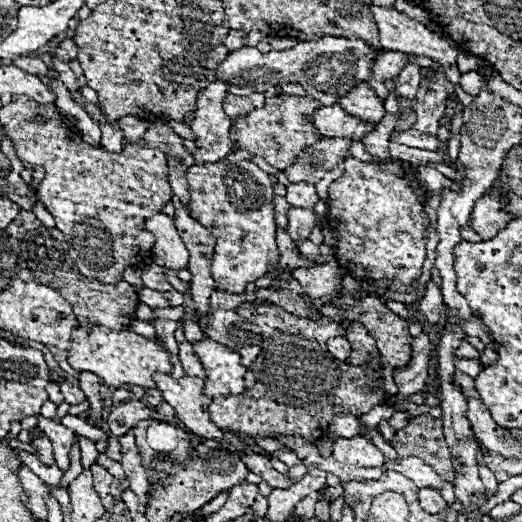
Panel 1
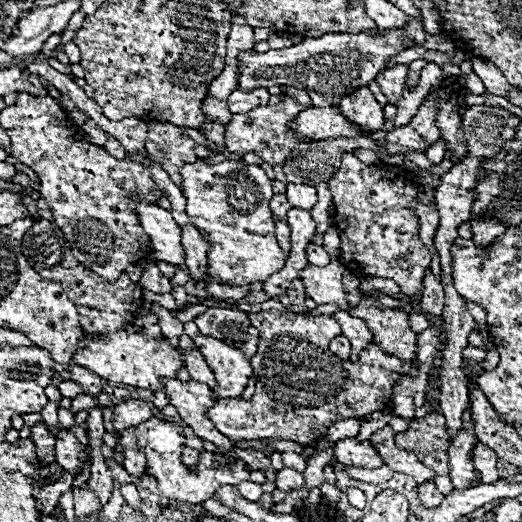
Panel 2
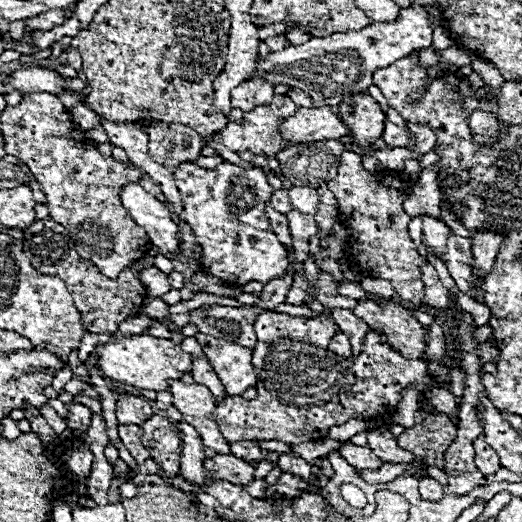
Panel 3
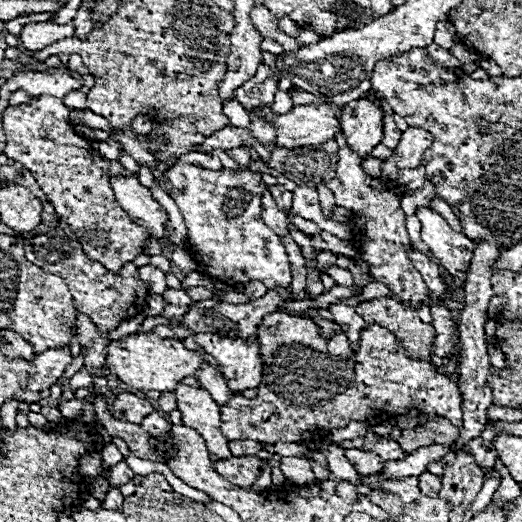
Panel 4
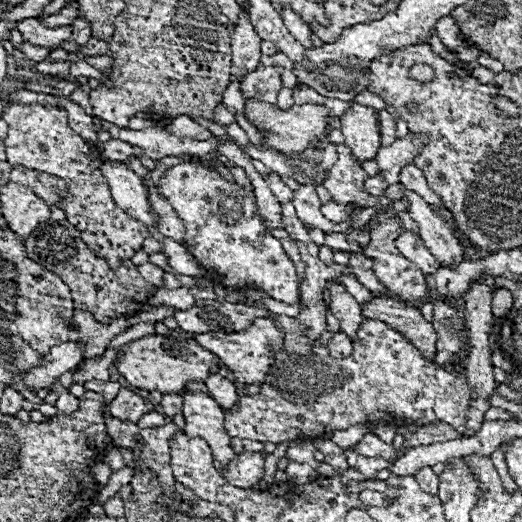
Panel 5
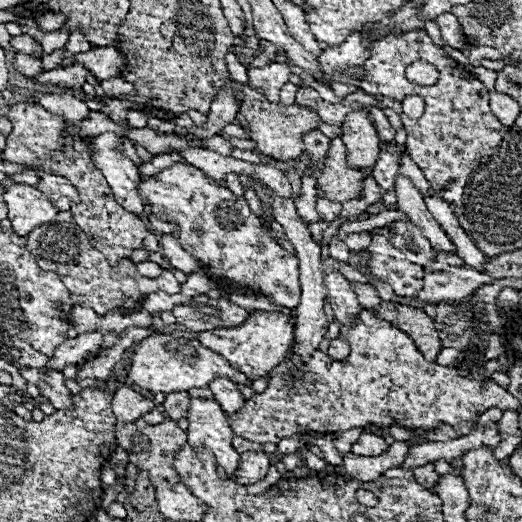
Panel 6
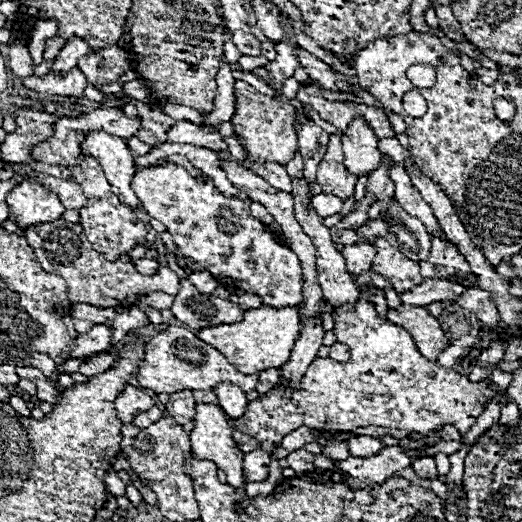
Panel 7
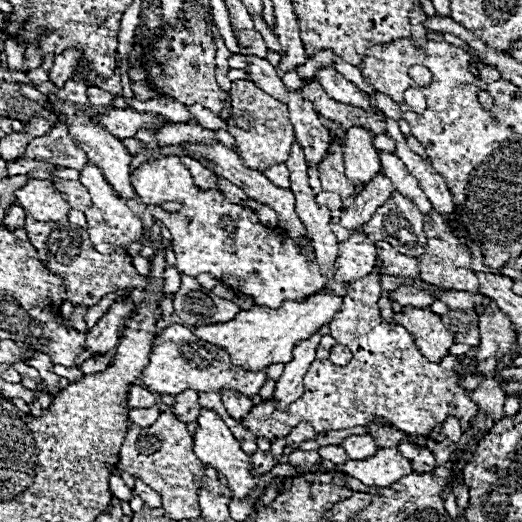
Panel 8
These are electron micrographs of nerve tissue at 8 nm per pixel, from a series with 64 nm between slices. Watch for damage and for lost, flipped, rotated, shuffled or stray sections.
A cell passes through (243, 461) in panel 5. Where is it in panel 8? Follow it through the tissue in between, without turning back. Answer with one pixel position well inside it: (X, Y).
(262, 462)

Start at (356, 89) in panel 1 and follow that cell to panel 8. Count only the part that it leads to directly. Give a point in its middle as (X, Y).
(362, 162)

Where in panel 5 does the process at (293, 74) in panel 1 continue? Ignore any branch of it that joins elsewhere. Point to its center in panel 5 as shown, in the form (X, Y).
(337, 70)

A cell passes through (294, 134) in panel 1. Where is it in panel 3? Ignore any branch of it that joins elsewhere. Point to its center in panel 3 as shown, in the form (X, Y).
(258, 131)

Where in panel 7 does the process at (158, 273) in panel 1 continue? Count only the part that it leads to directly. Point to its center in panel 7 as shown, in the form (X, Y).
(148, 267)

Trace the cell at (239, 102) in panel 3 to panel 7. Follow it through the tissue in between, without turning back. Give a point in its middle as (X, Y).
(277, 72)

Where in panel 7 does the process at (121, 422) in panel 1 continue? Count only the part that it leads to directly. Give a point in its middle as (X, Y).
(131, 401)

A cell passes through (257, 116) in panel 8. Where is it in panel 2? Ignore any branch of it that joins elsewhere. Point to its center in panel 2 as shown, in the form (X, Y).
(315, 124)

